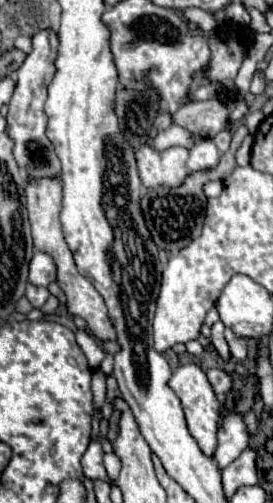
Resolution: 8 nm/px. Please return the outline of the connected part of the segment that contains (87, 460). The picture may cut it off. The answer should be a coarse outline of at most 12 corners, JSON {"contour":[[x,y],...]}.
{"contour":[[89,443],[81,459],[85,477],[107,481],[103,449]]}

